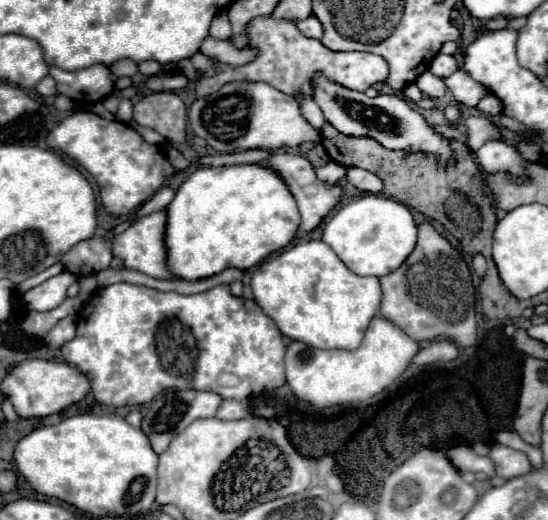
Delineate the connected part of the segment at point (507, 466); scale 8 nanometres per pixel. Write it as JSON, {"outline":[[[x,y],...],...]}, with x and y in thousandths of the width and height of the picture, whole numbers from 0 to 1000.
{"outline":[[[900,856],[892,879],[903,890],[907,913],[918,921],[951,917],[969,906],[969,890],[954,867],[940,867],[940,863],[929,863],[918,856]]]}

